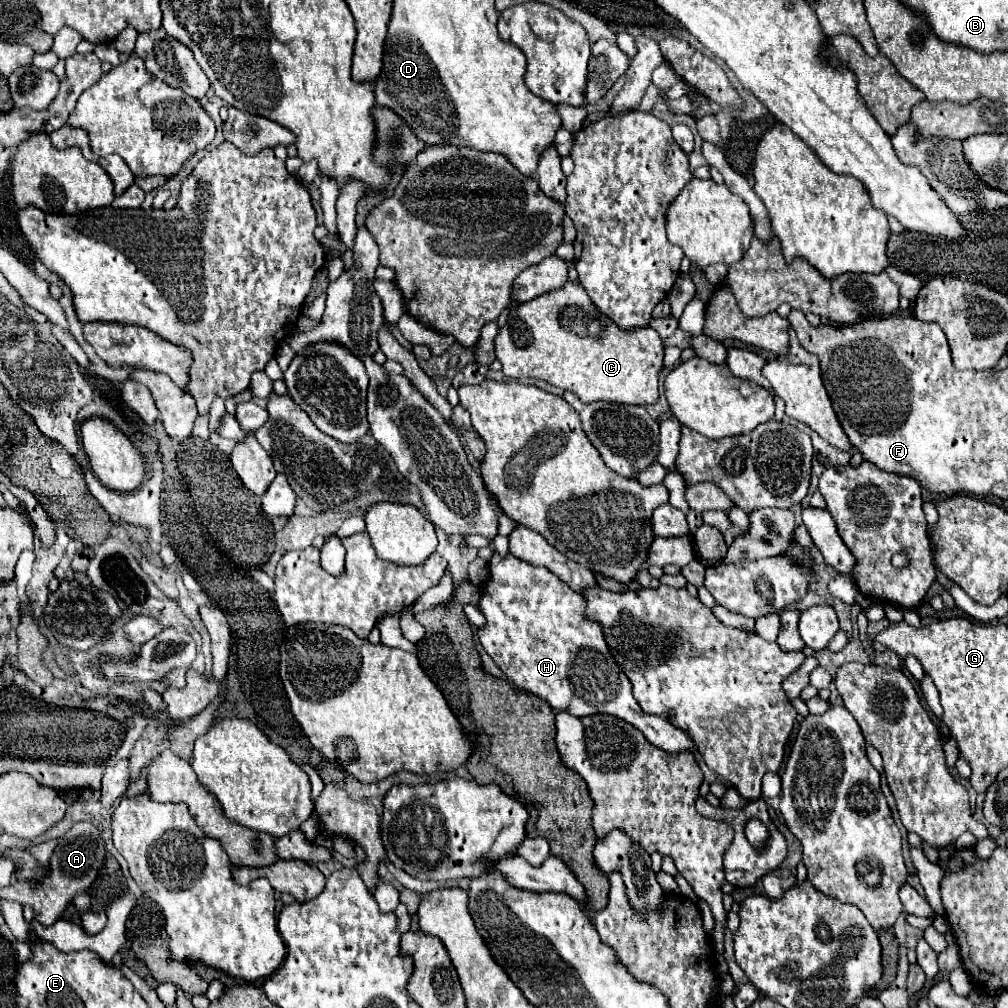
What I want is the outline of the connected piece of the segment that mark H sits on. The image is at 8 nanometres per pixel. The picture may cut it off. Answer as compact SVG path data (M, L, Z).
M494 554L488 568L490 568L490 580L482 586L482 598L480 598L480 610L486 616L486 626L478 630L478 636L484 650L492 656L496 666L510 680L514 680L524 690L544 698L552 708L568 710L572 716L578 718L588 714L612 714L636 726L650 744L654 744L656 748L668 754L696 750L694 740L688 736L688 732L676 728L666 718L650 716L642 712L642 708L632 696L630 680L612 660L600 624L592 624L590 620L584 620L584 598L578 592L574 592L548 568L532 566L524 560L514 560L512 554L508 554L506 558Z

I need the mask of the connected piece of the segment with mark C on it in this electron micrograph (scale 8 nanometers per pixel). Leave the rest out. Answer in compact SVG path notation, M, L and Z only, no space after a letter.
M568 280L562 288L536 296L510 312L508 322L494 338L494 354L502 362L502 372L508 378L538 378L562 390L578 394L582 402L618 402L618 404L654 404L658 400L658 374L662 370L664 346L662 338L652 328L620 332L608 316L596 312L582 284Z

